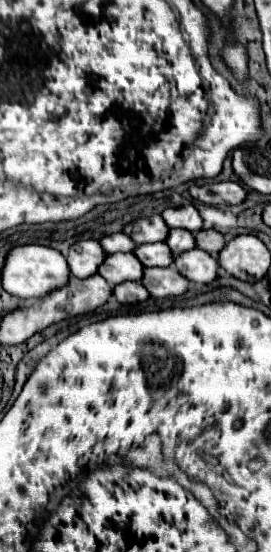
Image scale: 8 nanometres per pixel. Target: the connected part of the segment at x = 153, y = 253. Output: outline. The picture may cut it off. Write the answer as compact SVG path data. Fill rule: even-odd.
M158 242L158 244L142 244L134 250L134 254L138 256L138 260L142 260L144 266L170 266L174 262L174 254L170 252L166 242Z

